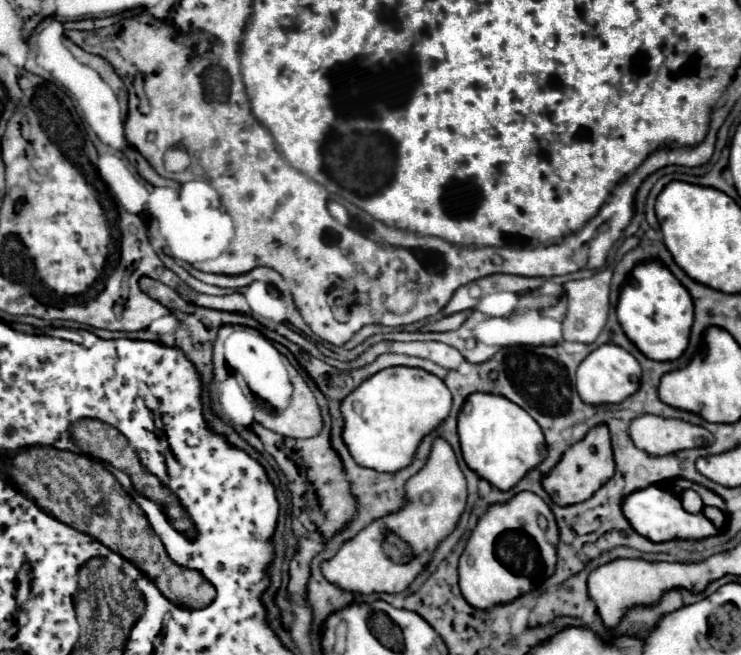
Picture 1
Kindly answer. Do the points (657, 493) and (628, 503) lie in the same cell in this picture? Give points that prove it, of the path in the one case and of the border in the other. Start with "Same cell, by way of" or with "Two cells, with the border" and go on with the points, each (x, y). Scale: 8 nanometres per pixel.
Same cell, by way of (642, 499)

